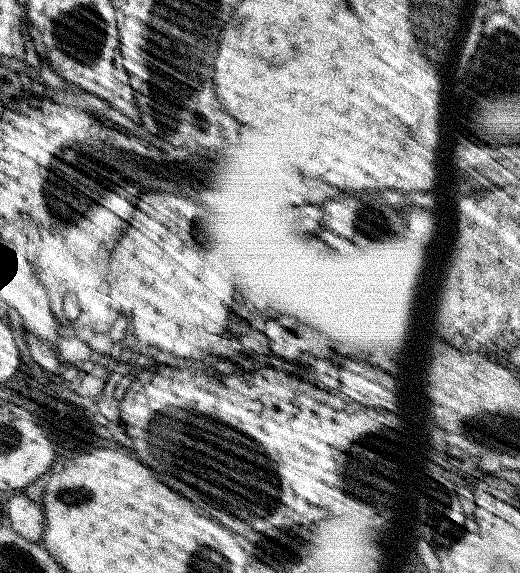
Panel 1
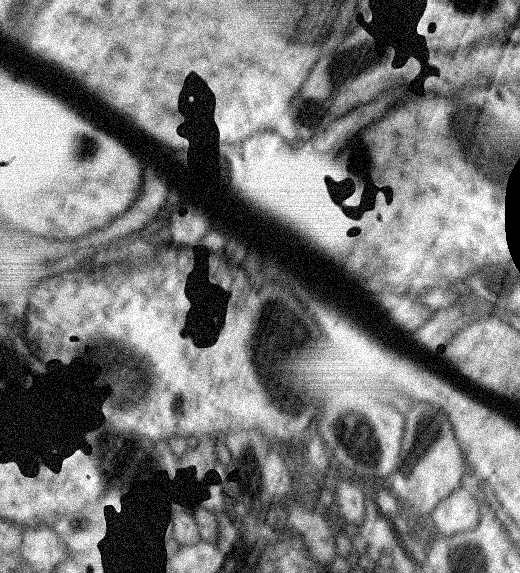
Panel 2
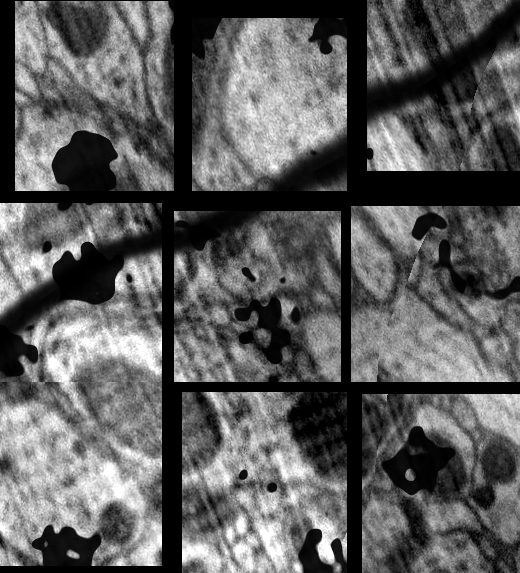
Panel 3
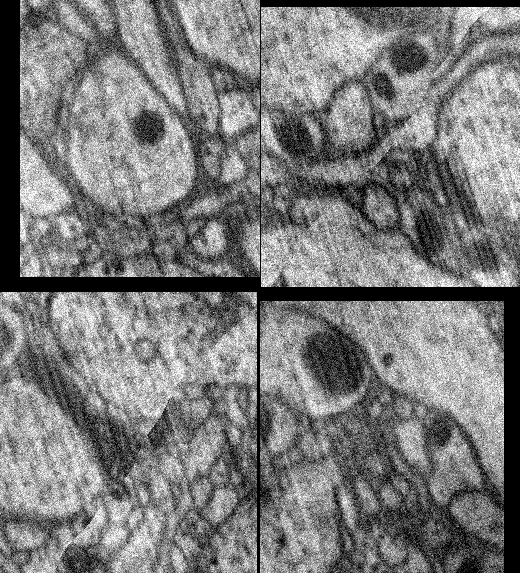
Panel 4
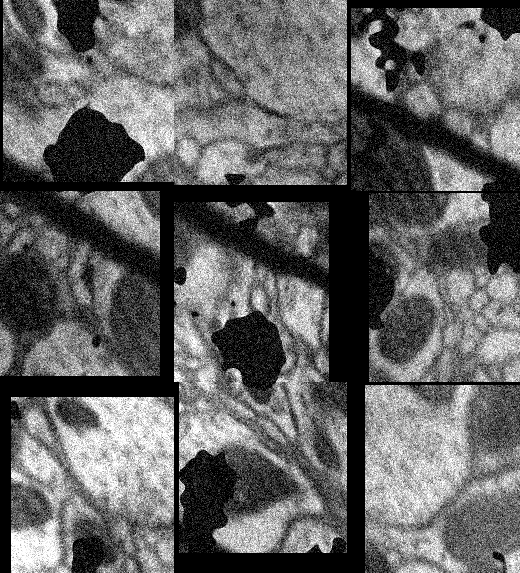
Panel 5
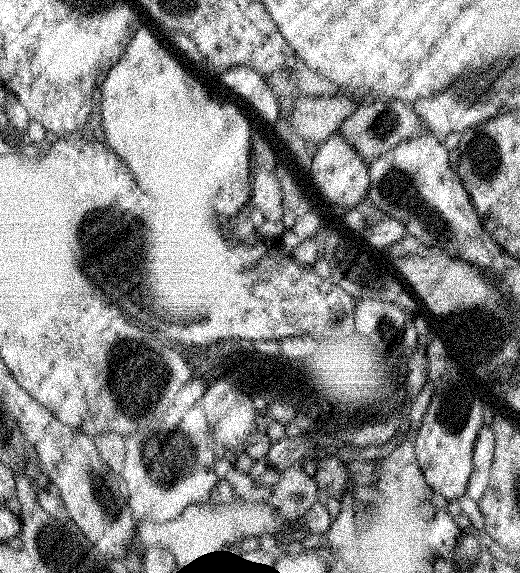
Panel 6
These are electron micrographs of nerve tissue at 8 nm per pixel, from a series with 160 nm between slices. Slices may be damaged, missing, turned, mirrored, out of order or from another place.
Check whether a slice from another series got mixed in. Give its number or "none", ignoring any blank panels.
none

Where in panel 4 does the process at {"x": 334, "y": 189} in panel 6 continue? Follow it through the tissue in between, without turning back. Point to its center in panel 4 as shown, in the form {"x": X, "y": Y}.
{"x": 378, "y": 204}

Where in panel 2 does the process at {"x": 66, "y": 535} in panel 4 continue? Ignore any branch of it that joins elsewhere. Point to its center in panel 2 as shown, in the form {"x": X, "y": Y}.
{"x": 43, "y": 548}

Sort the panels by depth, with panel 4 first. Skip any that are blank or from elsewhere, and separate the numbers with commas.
4, 2, 3, 1, 5, 6

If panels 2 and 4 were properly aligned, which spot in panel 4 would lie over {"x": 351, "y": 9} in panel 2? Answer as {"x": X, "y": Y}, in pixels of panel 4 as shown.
{"x": 446, "y": 16}

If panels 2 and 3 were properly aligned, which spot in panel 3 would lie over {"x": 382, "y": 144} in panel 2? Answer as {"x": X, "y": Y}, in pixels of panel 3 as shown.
{"x": 515, "y": 111}

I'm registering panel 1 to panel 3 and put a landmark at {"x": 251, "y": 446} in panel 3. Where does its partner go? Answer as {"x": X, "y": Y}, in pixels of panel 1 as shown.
{"x": 306, "y": 491}

